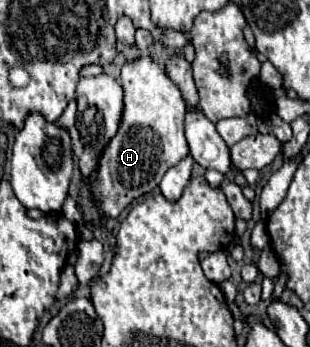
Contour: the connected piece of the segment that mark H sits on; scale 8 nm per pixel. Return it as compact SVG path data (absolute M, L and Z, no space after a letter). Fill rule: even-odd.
M140 56L126 62L120 80L124 88L122 120L92 174L92 196L96 198L98 220L84 222L86 226L100 226L110 218L118 218L134 198L150 194L160 184L166 170L188 156L188 144L184 140L184 98L180 88L166 76L154 58Z

